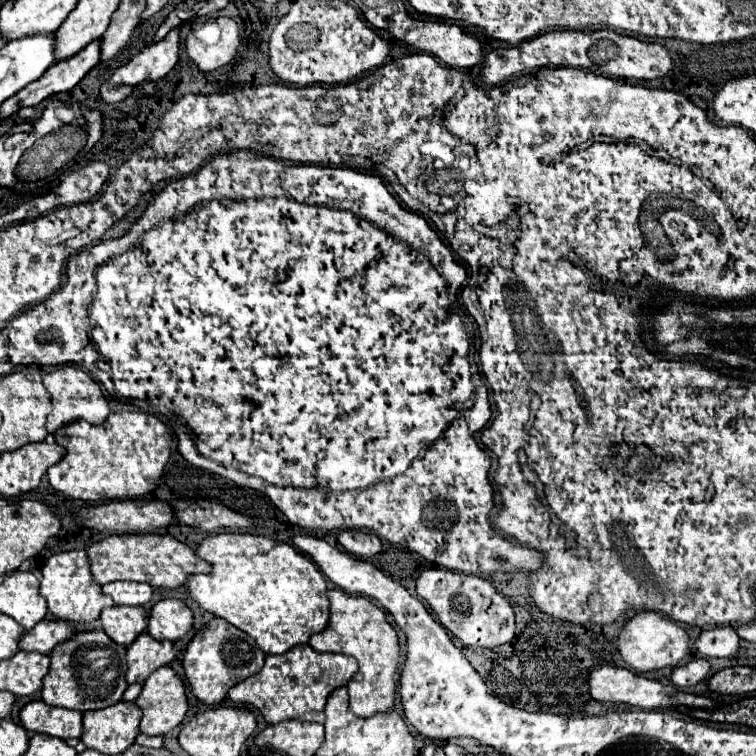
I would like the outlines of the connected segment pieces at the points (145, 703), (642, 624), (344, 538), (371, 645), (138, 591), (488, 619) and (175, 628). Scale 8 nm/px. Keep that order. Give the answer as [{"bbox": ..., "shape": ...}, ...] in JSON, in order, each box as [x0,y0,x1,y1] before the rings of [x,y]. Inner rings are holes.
[{"bbox":[136,666,188,734],"shape":[[[164,666],[144,682],[136,704],[142,710],[140,732],[166,734],[186,716],[188,700],[184,682],[170,666]]]},{"bbox":[618,610,690,672],"shape":[[[642,610],[634,614],[620,630],[618,636],[618,652],[622,660],[636,672],[652,672],[666,666],[678,666],[690,654],[688,650],[688,634],[676,622],[668,620],[666,616],[650,610]]]},{"bbox":[338,530,382,560],"shape":[[[342,530],[338,534],[338,542],[344,546],[346,552],[350,552],[352,556],[358,556],[362,560],[368,560],[382,550],[382,542],[374,532]]]},{"bbox":[308,590,400,718],"shape":[[[330,590],[328,598],[330,624],[324,632],[312,634],[308,644],[318,652],[340,652],[358,660],[360,670],[348,684],[350,710],[358,718],[370,718],[394,710],[400,664],[400,644],[396,628],[388,624],[386,614],[364,596],[350,596],[344,590]]]},{"bbox":[102,582,152,606],"shape":[[[110,582],[102,586],[102,592],[112,596],[116,604],[124,604],[124,606],[144,606],[150,602],[152,596],[150,584],[142,584],[142,582]]]},{"bbox":[416,568,514,648],"shape":[[[428,568],[416,582],[416,592],[430,610],[436,614],[440,624],[452,632],[466,646],[496,648],[514,638],[514,610],[510,602],[496,592],[496,588],[478,576],[450,572],[442,568]]]},{"bbox":[148,600,192,640],"shape":[[[160,600],[150,614],[148,634],[156,640],[180,640],[192,628],[192,610],[182,600]]]}]

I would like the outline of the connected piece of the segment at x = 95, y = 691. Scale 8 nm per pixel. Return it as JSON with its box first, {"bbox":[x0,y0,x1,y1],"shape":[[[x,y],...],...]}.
{"bbox":[42,632,128,712],"shape":[[[76,632],[70,640],[66,640],[64,644],[56,646],[54,652],[50,654],[50,672],[44,678],[44,686],[42,686],[42,700],[50,706],[62,706],[62,708],[70,708],[70,710],[80,710],[80,712],[88,712],[88,710],[102,710],[108,708],[112,704],[118,704],[122,700],[124,690],[128,688],[128,682],[124,678],[126,674],[126,648],[112,642],[104,632]]]}

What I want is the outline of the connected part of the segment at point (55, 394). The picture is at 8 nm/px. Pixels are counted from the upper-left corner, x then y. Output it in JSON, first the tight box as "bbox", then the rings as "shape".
{"bbox":[44,366,110,434],"shape":[[[58,366],[52,372],[48,372],[44,376],[44,386],[52,396],[52,414],[46,420],[46,430],[48,434],[56,434],[56,430],[64,428],[70,422],[76,420],[86,420],[94,426],[104,424],[104,420],[110,414],[108,402],[100,390],[100,386],[90,378],[90,374],[86,374],[84,370],[76,368],[76,366]]]}

